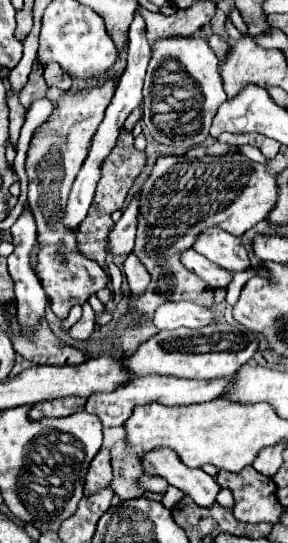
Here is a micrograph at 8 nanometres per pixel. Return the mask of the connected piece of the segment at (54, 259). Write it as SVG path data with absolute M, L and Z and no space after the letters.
M109 77L101 85L95 85L91 89L81 89L77 93L67 91L57 101L49 119L33 133L25 159L25 171L29 177L29 207L37 221L37 239L41 245L37 277L41 279L43 289L49 293L53 313L59 319L65 319L73 305L85 303L93 293L109 285L107 273L95 261L83 259L83 255L75 251L75 231L63 229L61 217L71 185L83 161L87 159L91 139L99 123L103 121L105 109L115 93L115 87L115 77Z

